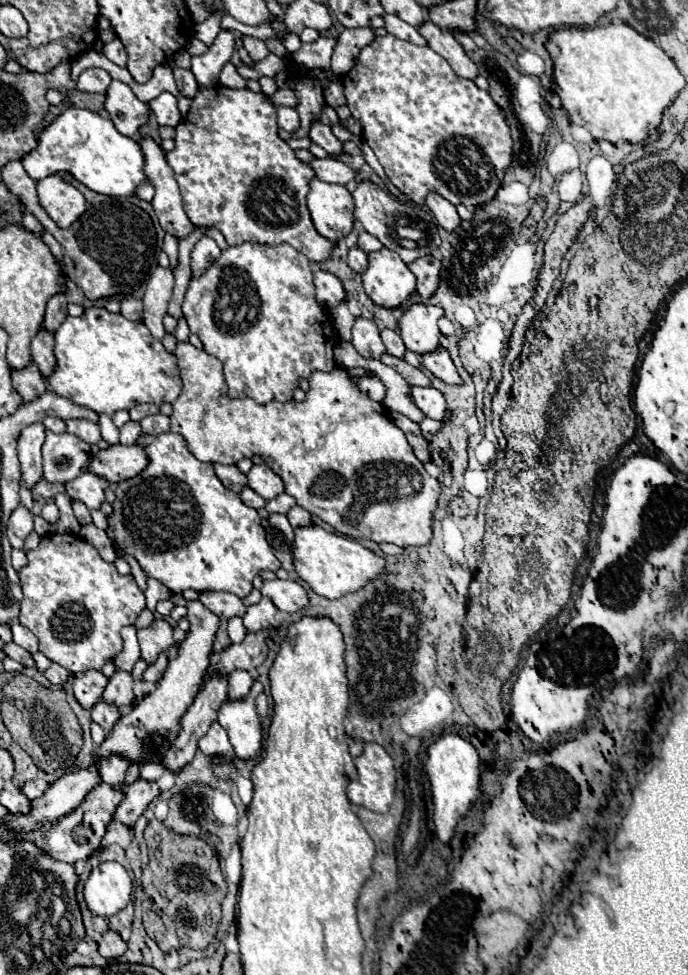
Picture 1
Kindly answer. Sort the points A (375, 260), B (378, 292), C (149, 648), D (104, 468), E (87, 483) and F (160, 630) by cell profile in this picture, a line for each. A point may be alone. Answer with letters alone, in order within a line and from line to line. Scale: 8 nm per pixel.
A B
C F
D
E

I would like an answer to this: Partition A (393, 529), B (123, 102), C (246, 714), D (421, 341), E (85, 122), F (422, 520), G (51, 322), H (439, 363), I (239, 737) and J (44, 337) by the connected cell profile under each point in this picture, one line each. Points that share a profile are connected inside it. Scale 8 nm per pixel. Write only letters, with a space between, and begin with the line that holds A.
A F
B
C I
D
E
G
H
J

